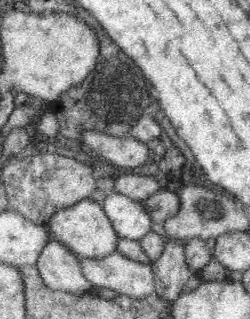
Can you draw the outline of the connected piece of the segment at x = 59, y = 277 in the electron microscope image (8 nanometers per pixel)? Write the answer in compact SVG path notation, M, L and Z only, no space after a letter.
M59 241L45 244L36 259L40 278L51 289L68 292L89 291L91 282L84 276L84 267L72 255L71 250Z

